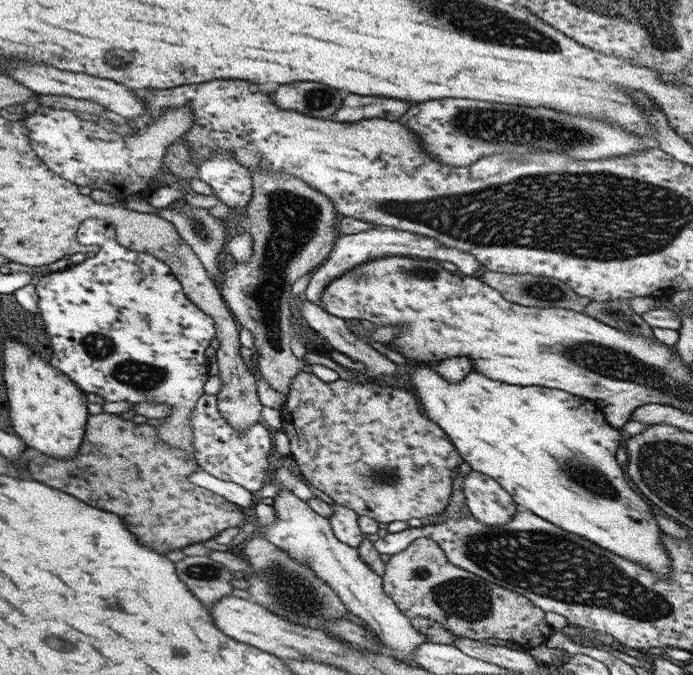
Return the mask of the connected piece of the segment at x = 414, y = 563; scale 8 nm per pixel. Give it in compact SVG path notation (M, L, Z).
M417 538L405 550L392 555L385 564L382 580L384 594L394 600L405 617L438 621L456 637L500 638L531 649L546 643L554 632L546 623L545 612L529 598L454 565L430 538Z

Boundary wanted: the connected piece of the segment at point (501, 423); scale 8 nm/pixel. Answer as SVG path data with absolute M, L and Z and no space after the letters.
M414 366L410 370L410 382L416 386L416 396L420 396L425 414L444 430L463 461L472 470L486 473L496 480L521 508L530 510L566 532L578 534L600 545L600 548L616 554L616 557L648 568L658 580L668 578L672 568L668 564L672 564L672 559L662 543L663 531L654 519L650 506L630 488L624 478L622 467L616 459L622 436L619 429L606 421L597 402L568 394L564 390L508 386L506 382L502 384L482 378L482 374L476 372L470 372L458 386L452 386L436 376L434 366Z

